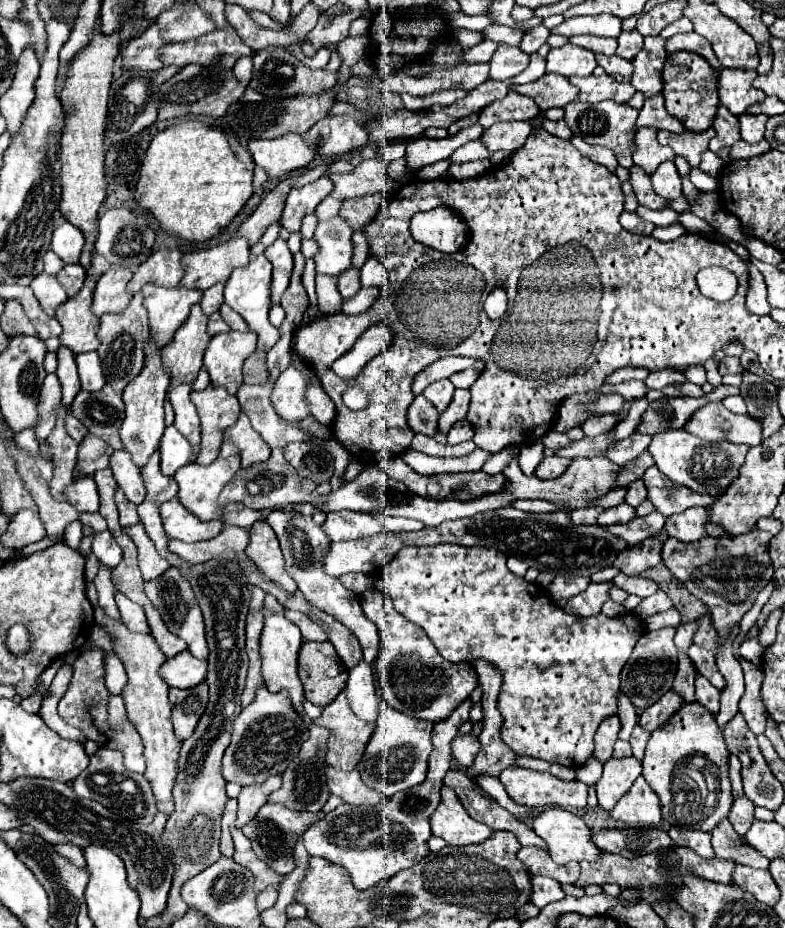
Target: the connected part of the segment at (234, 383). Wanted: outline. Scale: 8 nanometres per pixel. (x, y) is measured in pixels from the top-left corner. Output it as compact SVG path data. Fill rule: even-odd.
M228 331L214 335L210 347L204 353L204 367L210 373L210 381L216 387L226 387L232 395L238 393L242 379L242 363L256 349L254 331Z

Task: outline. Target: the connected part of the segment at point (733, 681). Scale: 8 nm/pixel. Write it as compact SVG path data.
M734 627L732 637L726 643L724 651L722 653L716 653L718 669L720 669L720 673L726 679L726 687L724 687L724 693L722 693L722 705L720 705L720 711L716 715L716 721L718 721L720 729L724 729L724 725L730 721L730 717L736 715L738 701L744 695L744 673L742 673L742 667L740 667L738 659L732 655L732 649L730 649L732 639L736 635L738 635L738 627Z

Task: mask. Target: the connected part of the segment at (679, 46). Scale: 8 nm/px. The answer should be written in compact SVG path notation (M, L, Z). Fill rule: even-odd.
M690 31L690 33L678 33L678 35L670 37L670 39L666 39L666 51L668 53L674 53L674 51L692 51L692 53L702 55L716 71L722 69L720 63L718 63L718 59L716 59L716 55L714 55L714 51L712 51L712 47L710 47L710 43L702 35L698 35L694 31Z

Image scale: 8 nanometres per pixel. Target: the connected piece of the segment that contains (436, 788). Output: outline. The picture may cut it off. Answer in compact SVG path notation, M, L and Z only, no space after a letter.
M466 699L450 719L442 719L442 723L434 725L432 731L432 743L434 751L430 755L430 769L428 777L422 785L396 793L392 797L386 797L380 805L376 807L350 807L350 805L340 805L334 811L326 813L324 819L318 823L310 825L306 833L302 835L304 845L310 855L322 857L330 863L336 863L344 867L356 889L364 891L374 887L376 883L394 877L398 871L416 865L422 857L430 853L428 849L428 837L430 825L428 825L428 815L436 809L440 801L440 787L442 779L450 769L452 761L452 739L458 733L458 727L468 719L468 713L472 709L472 699Z

